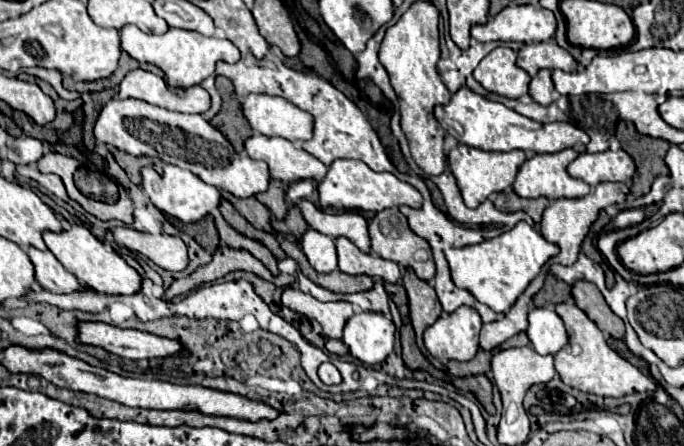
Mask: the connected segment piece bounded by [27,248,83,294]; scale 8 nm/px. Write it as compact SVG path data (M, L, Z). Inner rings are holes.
M29 248L27 254L35 266L37 282L45 290L57 292L57 294L71 294L71 292L83 290L81 282L69 270L65 270L63 264L51 252L41 252L37 248Z

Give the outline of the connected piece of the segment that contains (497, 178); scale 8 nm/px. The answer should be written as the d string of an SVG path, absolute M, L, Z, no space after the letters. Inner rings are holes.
M457 144L449 154L447 154L447 162L449 168L457 180L457 186L461 190L463 202L469 208L477 208L481 202L487 200L489 194L497 194L503 192L505 188L509 188L515 180L515 174L519 170L519 166L525 162L525 152L523 150L509 150L509 152L485 152L481 148L471 148L465 144Z

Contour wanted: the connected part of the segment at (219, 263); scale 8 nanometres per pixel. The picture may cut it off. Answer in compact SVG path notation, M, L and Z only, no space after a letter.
M219 244L217 252L213 254L213 260L205 266L199 266L191 276L187 278L179 278L175 280L169 290L163 294L165 300L171 300L173 296L177 294L183 294L183 292L189 292L205 282L215 282L219 278L223 278L227 272L233 272L233 270L245 270L245 272L253 272L269 282L275 282L279 286L289 286L291 278L285 278L285 276L273 276L257 258L253 258L247 250L235 250L235 248L229 248L227 244Z

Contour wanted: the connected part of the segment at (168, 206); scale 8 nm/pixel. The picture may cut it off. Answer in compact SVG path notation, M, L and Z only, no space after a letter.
M151 164L143 166L141 168L141 190L147 194L147 198L153 202L153 206L157 206L161 212L171 214L173 218L177 218L181 222L201 220L203 216L217 210L219 200L221 200L221 194L215 186L201 182L195 174L191 174L189 170L183 170L175 164L163 164L161 172L157 172Z

